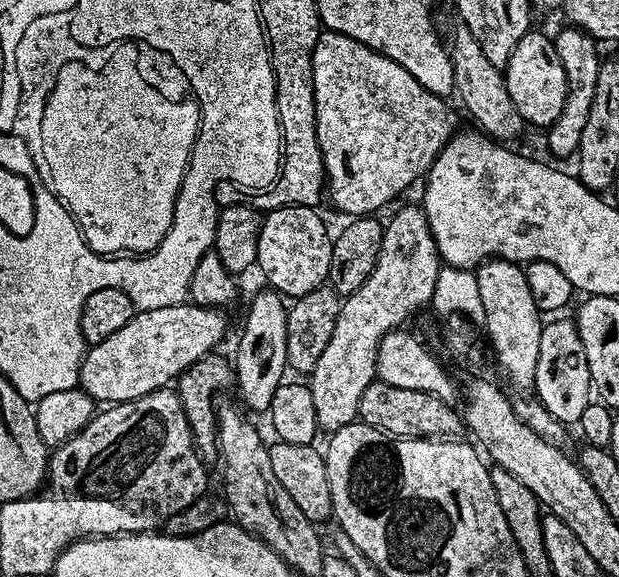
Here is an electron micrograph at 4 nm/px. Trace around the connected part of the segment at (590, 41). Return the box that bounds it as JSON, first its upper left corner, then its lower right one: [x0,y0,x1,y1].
[545,25,603,158]

